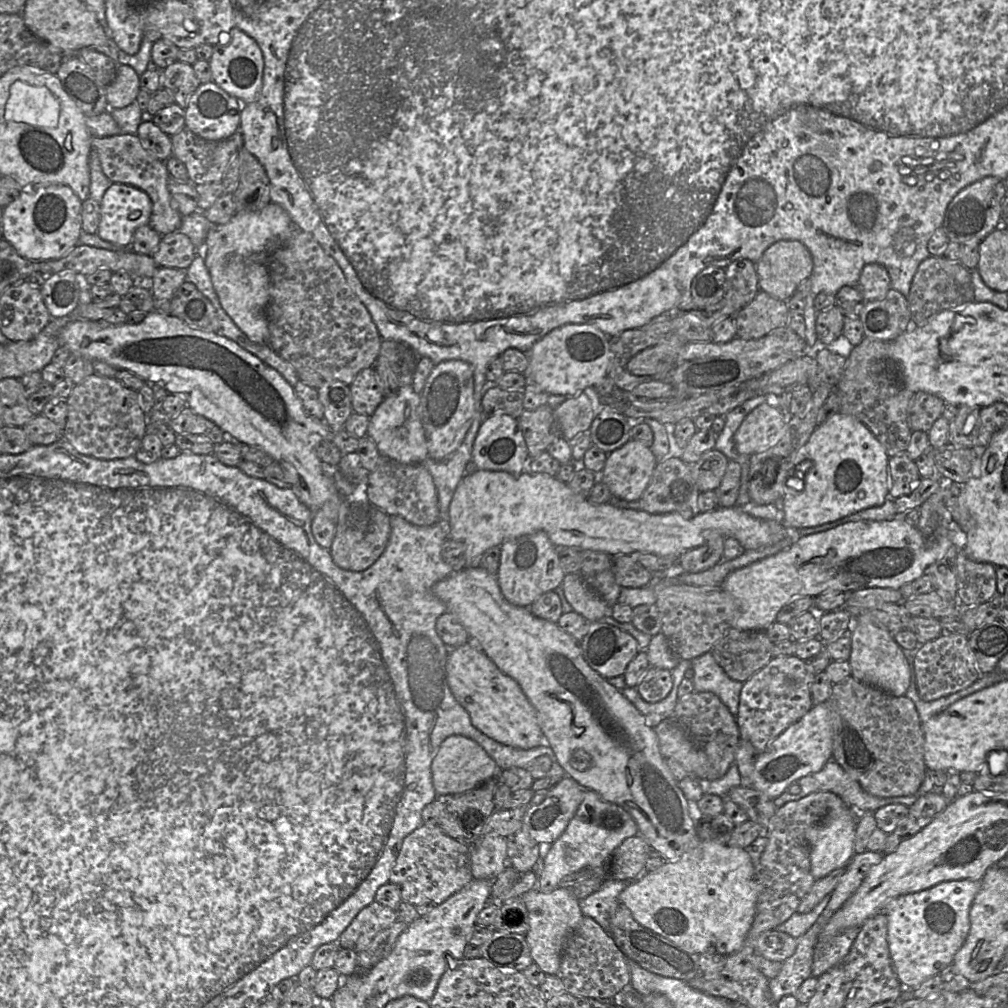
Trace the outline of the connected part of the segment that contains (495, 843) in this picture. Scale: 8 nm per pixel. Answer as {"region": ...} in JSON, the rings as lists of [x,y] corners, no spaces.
{"region":[[[485,836],[471,846],[471,871],[476,880],[494,881],[507,867],[507,837]]]}

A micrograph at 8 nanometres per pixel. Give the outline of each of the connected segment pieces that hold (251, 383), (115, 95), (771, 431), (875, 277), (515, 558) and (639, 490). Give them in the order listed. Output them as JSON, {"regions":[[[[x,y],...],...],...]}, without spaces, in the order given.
{"regions":[[[[153,309],[147,313],[144,320],[138,324],[124,323],[120,325],[113,325],[103,320],[93,321],[84,319],[72,319],[65,327],[63,327],[59,334],[59,345],[66,347],[70,353],[79,354],[91,361],[102,361],[117,369],[128,370],[137,376],[141,377],[146,384],[159,384],[164,387],[169,394],[175,394],[181,396],[186,401],[186,407],[191,408],[194,412],[204,416],[215,423],[226,435],[226,440],[232,440],[237,443],[245,443],[254,447],[258,447],[270,455],[273,460],[279,463],[285,471],[286,479],[290,484],[290,489],[297,495],[299,500],[305,504],[312,511],[320,509],[324,504],[330,501],[344,501],[336,488],[334,479],[332,477],[332,468],[337,467],[326,467],[317,456],[316,447],[324,441],[330,440],[330,433],[333,433],[326,422],[318,420],[314,417],[309,416],[302,405],[301,400],[296,395],[294,387],[291,386],[275,369],[269,367],[263,363],[255,355],[249,353],[236,342],[226,338],[220,333],[205,332],[197,329],[193,329],[188,326],[181,319],[171,315],[164,314],[156,309]]],[[[118,64],[112,82],[107,86],[107,103],[110,109],[124,108],[136,100],[140,90],[139,75],[129,65]]],[[[765,395],[767,402],[752,410],[734,434],[734,444],[741,455],[751,456],[773,447],[782,438],[787,417],[777,407],[778,396]]],[[[877,263],[866,264],[861,271],[857,288],[866,302],[883,300],[891,288],[888,271]]],[[[543,531],[507,540],[501,545],[498,584],[505,599],[515,606],[529,608],[540,595],[560,586],[565,575],[556,547]]],[[[631,439],[622,447],[608,454],[600,480],[610,489],[612,496],[633,502],[638,501],[651,481],[657,460],[651,448],[640,441]]]]}

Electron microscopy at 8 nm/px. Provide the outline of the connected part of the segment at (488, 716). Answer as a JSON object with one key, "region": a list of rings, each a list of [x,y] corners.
{"region":[[[470,640],[462,646],[450,648],[446,663],[446,676],[454,697],[468,712],[472,725],[479,731],[501,744],[523,750],[546,744],[536,711],[519,684],[513,678],[502,673],[473,641]]]}

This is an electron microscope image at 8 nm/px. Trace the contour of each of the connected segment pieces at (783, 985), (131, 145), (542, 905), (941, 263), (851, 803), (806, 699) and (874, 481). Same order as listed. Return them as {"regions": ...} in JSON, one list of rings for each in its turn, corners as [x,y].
{"regions":[[[[816,922],[798,938],[794,954],[782,962],[780,973],[769,980],[769,991],[773,1001],[777,1002],[785,995],[794,995],[800,985],[811,976],[814,947],[823,926]]],[[[137,134],[92,137],[91,148],[96,149],[101,168],[112,183],[137,187],[148,194],[152,201],[152,213],[148,225],[152,229],[161,236],[179,229],[182,216],[171,207],[171,195],[167,187],[169,173],[165,162],[156,159]]],[[[558,887],[548,893],[533,889],[521,895],[521,899],[528,910],[529,929],[525,938],[533,962],[546,975],[557,975],[566,940],[578,928],[584,916],[579,906],[579,900],[572,895],[569,888],[565,887]]],[[[930,255],[918,266],[907,296],[911,325],[920,327],[935,314],[973,300],[974,289],[970,270],[960,262]]],[[[831,758],[827,761],[827,763],[824,765],[824,767],[816,772],[812,773],[808,776],[802,777],[798,780],[796,780],[793,783],[798,783],[801,787],[801,790],[799,794],[792,795],[790,793],[784,792],[779,797],[775,798],[774,804],[777,809],[782,807],[788,802],[791,801],[797,801],[799,799],[804,798],[805,796],[815,793],[815,792],[832,792],[836,795],[838,795],[844,802],[846,806],[851,808],[853,811],[855,811],[856,815],[859,818],[859,814],[865,813],[865,812],[875,812],[876,810],[882,808],[883,806],[890,805],[890,804],[904,804],[907,807],[911,806],[919,796],[928,793],[932,790],[934,790],[933,782],[930,778],[930,775],[928,771],[926,770],[926,776],[921,783],[921,786],[918,790],[918,792],[914,795],[910,796],[901,796],[901,797],[892,797],[892,798],[880,798],[876,796],[872,796],[865,792],[860,785],[854,781],[845,771],[844,769],[834,760],[834,758]]],[[[796,655],[773,657],[769,663],[743,683],[736,722],[740,739],[751,742],[756,757],[790,725],[801,719],[812,707],[814,674]]],[[[841,412],[828,416],[824,422],[817,425],[800,449],[799,462],[792,473],[801,471],[807,462],[810,462],[810,468],[800,473],[800,476],[791,474],[785,481],[782,525],[791,533],[798,533],[802,528],[834,522],[858,511],[883,505],[889,493],[888,460],[885,447],[857,418]]]]}

